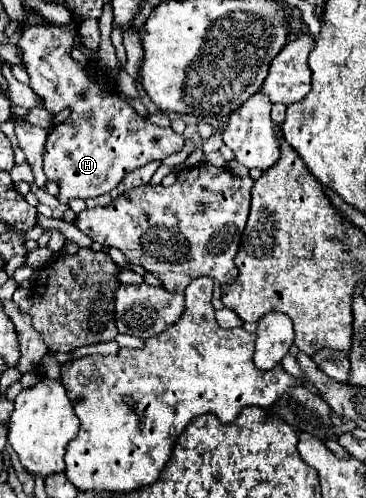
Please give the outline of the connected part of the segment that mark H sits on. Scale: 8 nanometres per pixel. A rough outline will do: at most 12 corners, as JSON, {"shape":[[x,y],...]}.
{"shape":[[29,26],[19,46],[49,112],[43,170],[57,200],[95,198],[183,148],[103,74],[71,32]]}

